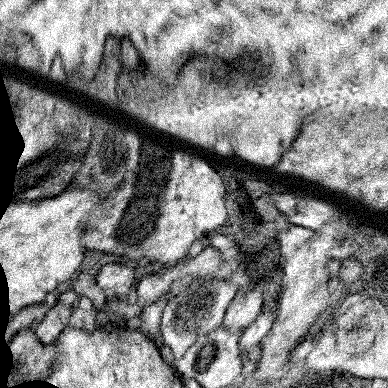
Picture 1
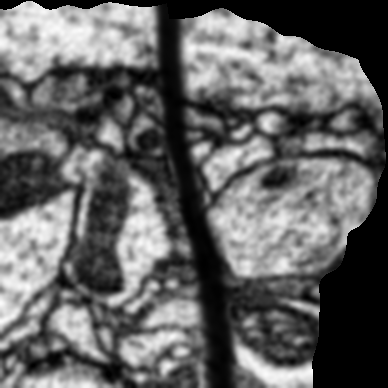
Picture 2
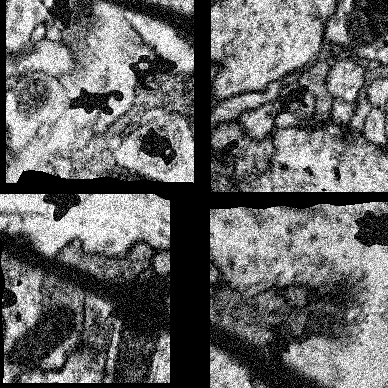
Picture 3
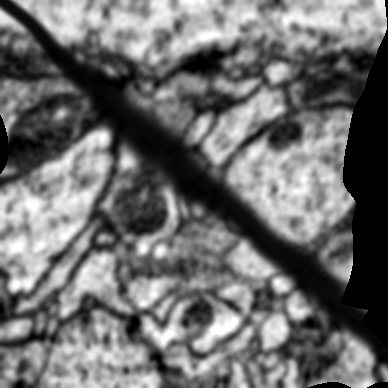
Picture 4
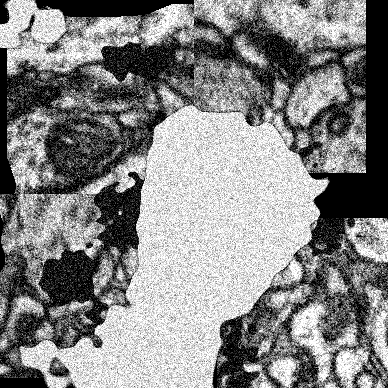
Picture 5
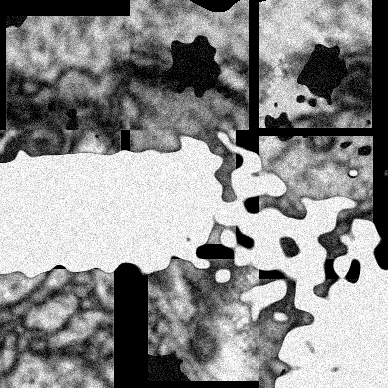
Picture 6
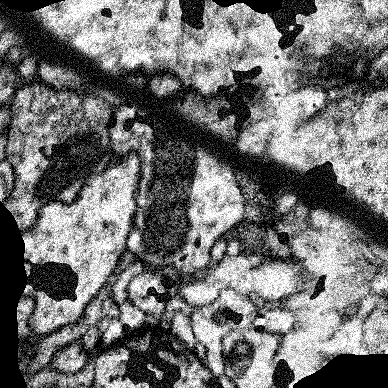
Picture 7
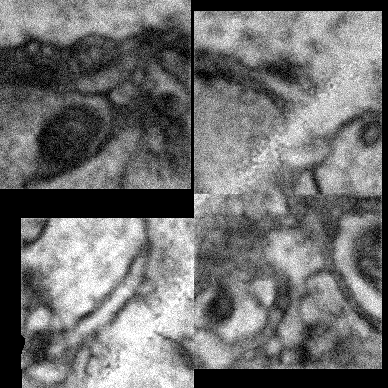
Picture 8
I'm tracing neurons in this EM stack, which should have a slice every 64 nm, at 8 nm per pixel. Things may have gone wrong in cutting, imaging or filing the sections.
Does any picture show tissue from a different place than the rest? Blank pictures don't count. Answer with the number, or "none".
none

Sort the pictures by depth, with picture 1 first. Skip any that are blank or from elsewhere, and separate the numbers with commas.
1, 3, 7, 2, 4, 8, 5, 6

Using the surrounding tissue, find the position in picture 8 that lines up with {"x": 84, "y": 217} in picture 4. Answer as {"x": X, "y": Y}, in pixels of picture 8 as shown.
{"x": 122, "y": 264}

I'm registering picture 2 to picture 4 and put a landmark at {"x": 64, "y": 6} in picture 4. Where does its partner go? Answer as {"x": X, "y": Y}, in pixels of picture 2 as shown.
{"x": 114, "y": 29}

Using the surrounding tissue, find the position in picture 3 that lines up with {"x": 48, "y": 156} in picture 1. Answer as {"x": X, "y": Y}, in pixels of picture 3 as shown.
{"x": 46, "y": 323}

